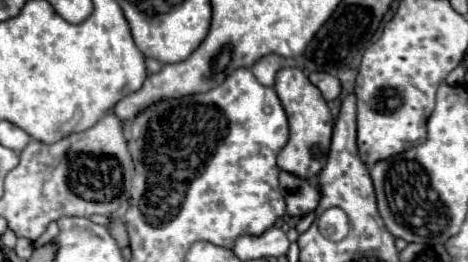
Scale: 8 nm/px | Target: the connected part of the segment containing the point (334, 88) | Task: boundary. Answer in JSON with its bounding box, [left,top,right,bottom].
[308,73,340,101]

